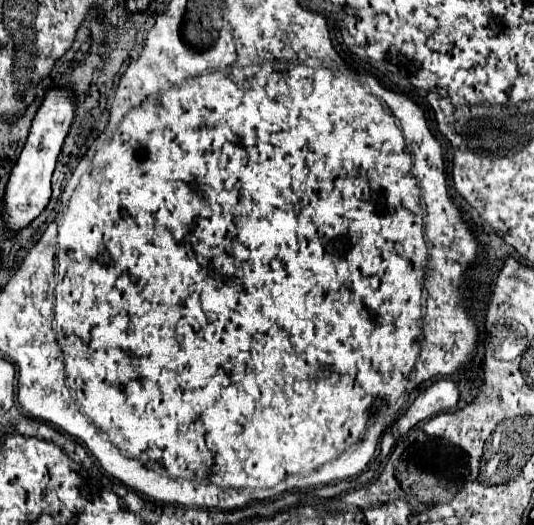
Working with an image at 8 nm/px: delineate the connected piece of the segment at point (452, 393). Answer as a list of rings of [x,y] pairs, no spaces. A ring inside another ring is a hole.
[[[439,380],[439,382],[431,384],[425,392],[421,392],[417,396],[417,400],[411,404],[411,408],[385,432],[379,456],[387,456],[391,446],[399,440],[399,436],[409,432],[415,424],[453,408],[457,404],[457,400],[459,400],[459,392],[451,380]]]

